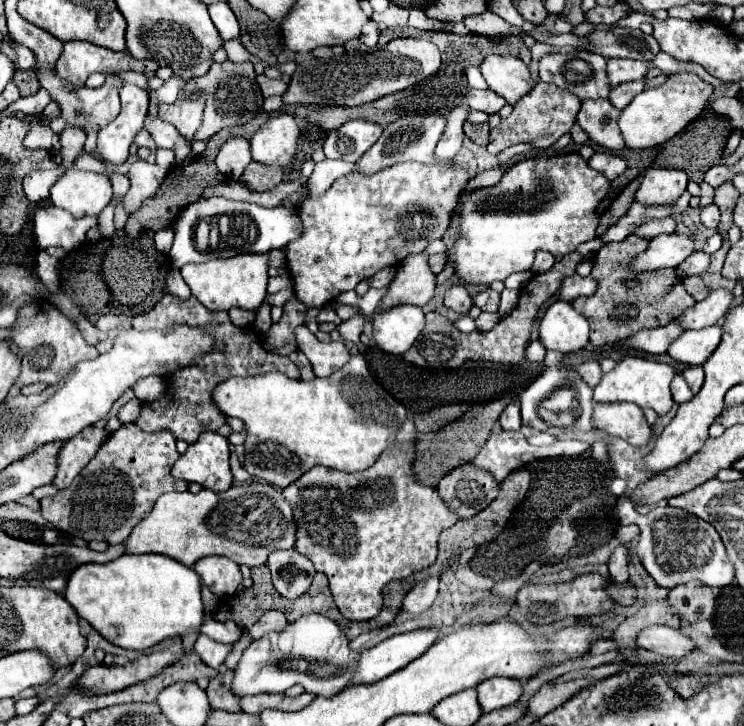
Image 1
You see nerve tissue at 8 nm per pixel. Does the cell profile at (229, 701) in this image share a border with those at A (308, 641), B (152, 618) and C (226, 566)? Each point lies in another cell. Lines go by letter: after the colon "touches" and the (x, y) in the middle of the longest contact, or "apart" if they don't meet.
A: touches (231, 685)
B: apart
C: apart

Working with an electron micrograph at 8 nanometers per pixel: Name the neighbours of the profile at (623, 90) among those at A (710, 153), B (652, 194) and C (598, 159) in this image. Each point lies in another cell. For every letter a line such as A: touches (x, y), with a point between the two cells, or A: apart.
A: apart
B: apart
C: apart

